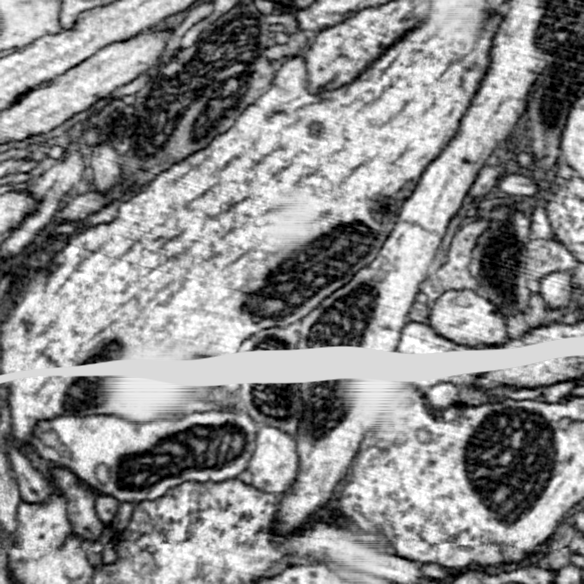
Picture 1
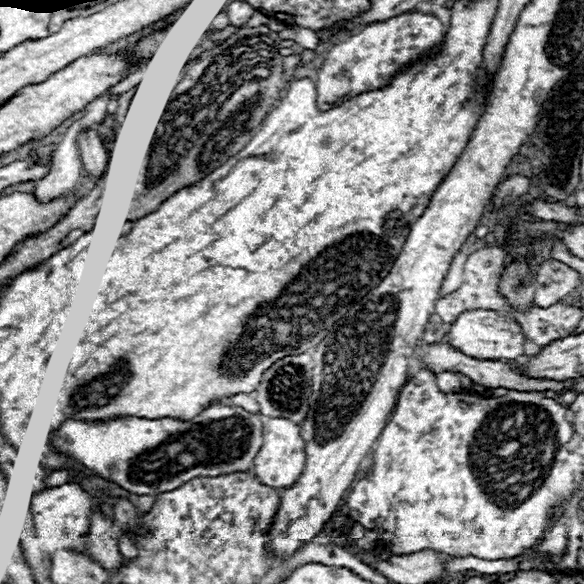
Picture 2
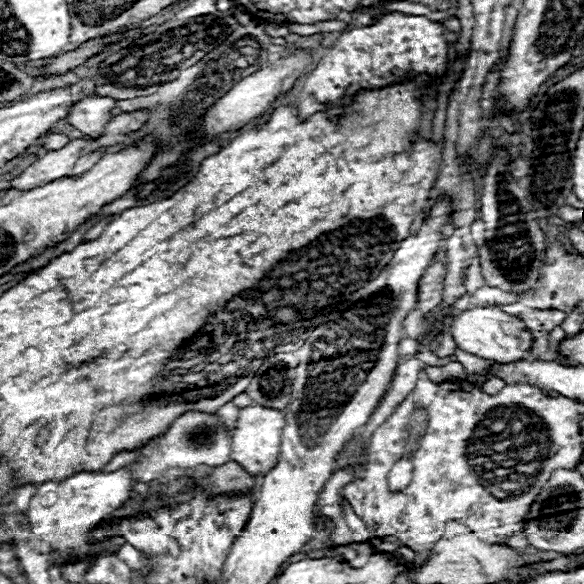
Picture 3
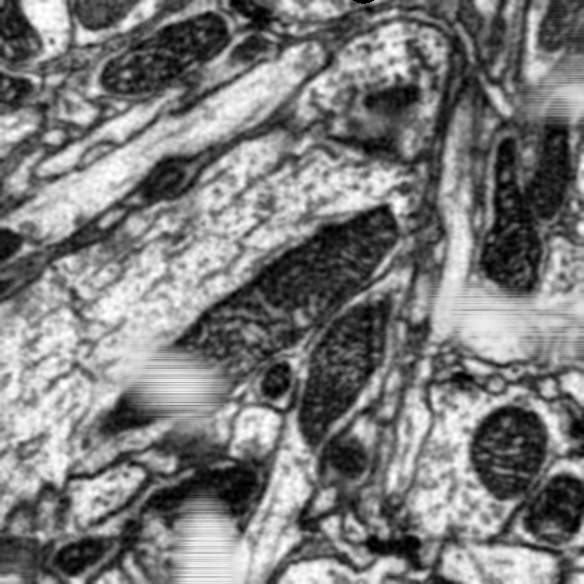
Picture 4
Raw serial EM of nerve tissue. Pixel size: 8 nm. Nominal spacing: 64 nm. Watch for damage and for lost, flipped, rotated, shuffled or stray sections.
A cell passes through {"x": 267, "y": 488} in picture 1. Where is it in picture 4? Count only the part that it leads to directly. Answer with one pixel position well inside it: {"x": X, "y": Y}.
{"x": 256, "y": 430}

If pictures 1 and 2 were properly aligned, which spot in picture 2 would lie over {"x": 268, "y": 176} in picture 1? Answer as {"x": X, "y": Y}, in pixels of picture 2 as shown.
{"x": 281, "y": 189}

